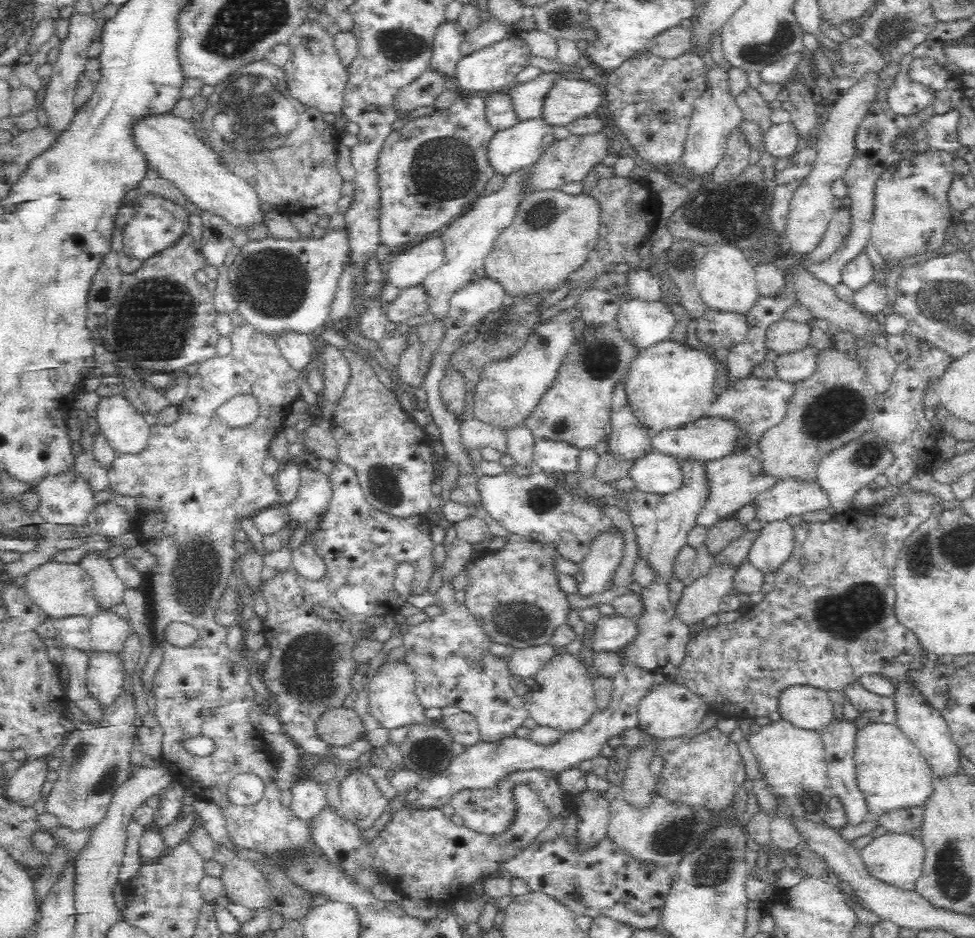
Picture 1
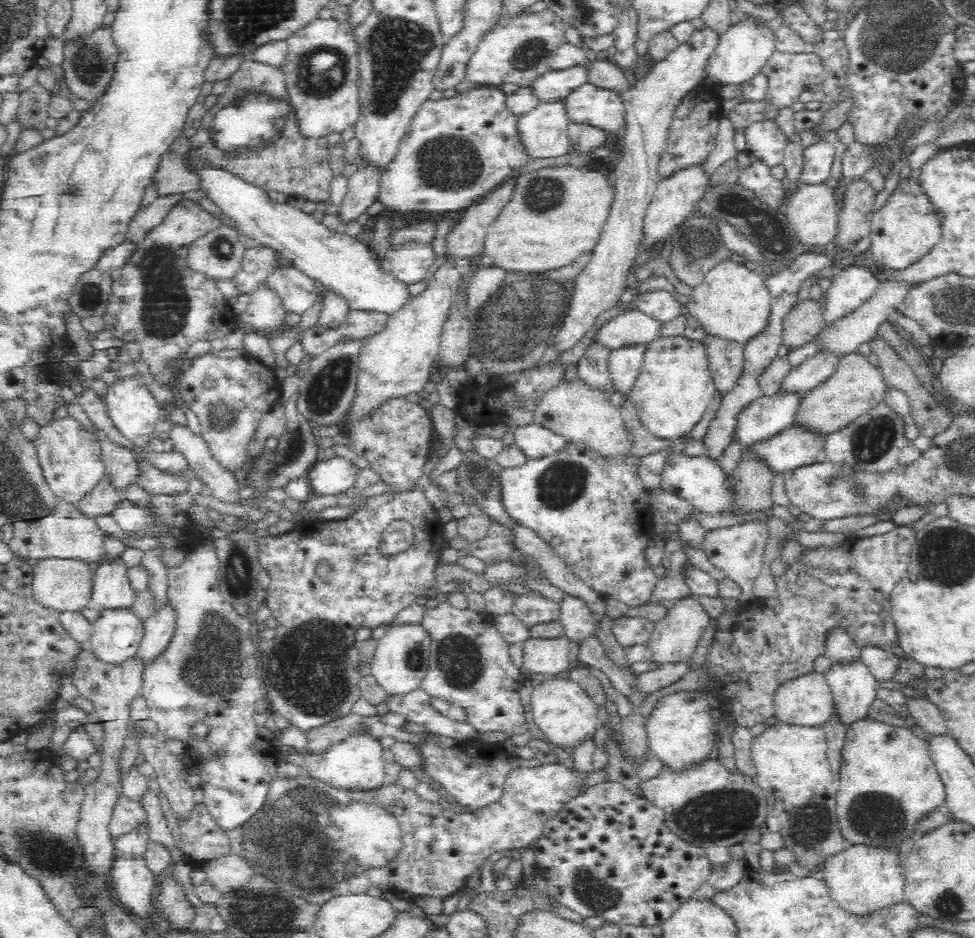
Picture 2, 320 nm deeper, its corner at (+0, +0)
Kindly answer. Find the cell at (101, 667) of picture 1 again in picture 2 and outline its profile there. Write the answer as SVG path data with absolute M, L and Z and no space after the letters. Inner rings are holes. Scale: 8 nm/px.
M131 609L123 611L103 611L102 614L91 623L91 637L86 645L89 652L108 667L117 667L132 659L132 656L143 636L143 624L136 620Z

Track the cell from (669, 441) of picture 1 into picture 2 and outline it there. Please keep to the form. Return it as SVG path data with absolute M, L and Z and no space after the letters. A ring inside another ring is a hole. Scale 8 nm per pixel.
M774 393L746 404L736 414L732 443L746 449L791 428L798 398L798 395Z

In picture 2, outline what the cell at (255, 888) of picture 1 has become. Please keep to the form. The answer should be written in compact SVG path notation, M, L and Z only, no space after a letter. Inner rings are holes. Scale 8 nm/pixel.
M232 854L207 860L202 868L207 874L207 880L222 893L242 890L255 874L255 869L246 859Z

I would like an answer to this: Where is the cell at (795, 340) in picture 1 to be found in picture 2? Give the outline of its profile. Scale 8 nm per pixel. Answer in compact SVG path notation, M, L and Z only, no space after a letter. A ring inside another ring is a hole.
M812 299L799 301L784 318L782 344L792 350L814 342L824 326L823 314L818 302Z

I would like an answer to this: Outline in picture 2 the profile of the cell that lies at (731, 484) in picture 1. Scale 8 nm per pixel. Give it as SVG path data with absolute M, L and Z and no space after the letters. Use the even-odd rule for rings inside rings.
M788 428L748 447L742 459L744 457L764 464L773 476L827 461L823 439L816 440L815 436L796 428Z

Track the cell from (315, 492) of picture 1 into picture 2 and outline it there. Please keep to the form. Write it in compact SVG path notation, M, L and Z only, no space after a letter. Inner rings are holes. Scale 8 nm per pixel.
M344 457L316 461L304 478L308 481L312 496L336 496L353 488L357 467Z

